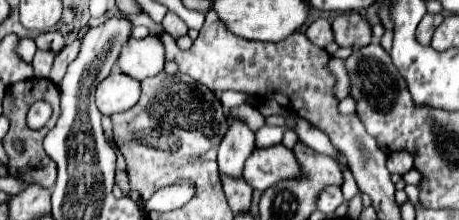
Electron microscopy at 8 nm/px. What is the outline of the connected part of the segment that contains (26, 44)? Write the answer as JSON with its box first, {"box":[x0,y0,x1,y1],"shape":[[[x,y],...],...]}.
{"box":[18,38,36,63],"shape":[[[22,38],[20,40],[20,44],[18,44],[18,54],[20,54],[20,58],[27,63],[31,63],[34,54],[36,54],[36,44],[34,40],[30,40],[30,38]]]}

